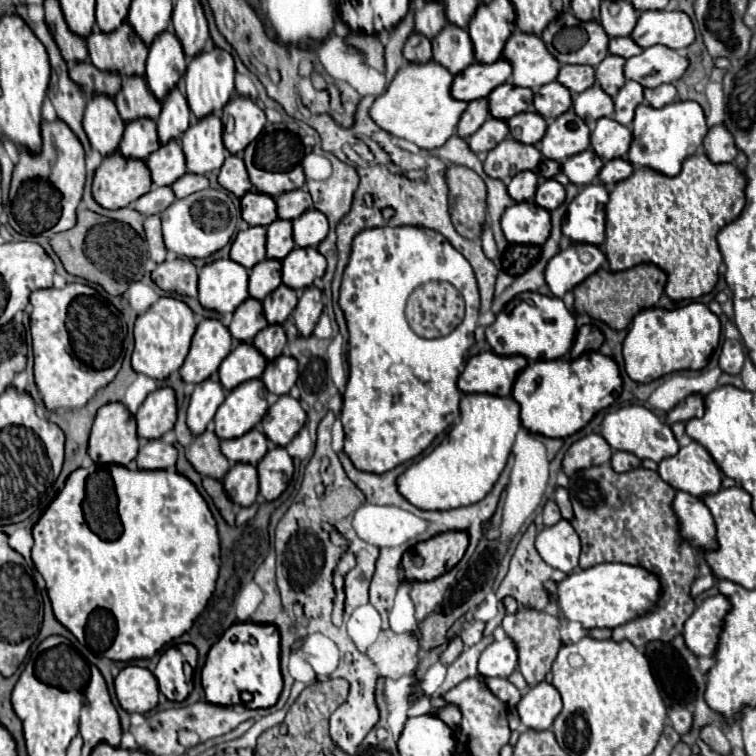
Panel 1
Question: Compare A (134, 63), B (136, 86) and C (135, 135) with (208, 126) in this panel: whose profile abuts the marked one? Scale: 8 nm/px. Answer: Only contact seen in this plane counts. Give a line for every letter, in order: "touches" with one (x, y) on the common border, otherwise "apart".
A: apart
B: apart
C: apart

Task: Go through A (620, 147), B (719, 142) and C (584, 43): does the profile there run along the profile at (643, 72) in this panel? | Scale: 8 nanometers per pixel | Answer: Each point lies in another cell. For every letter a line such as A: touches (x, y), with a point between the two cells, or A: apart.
A: apart
B: apart
C: apart

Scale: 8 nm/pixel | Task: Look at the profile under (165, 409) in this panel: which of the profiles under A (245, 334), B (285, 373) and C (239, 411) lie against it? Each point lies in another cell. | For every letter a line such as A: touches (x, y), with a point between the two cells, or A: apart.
A: apart
B: apart
C: apart

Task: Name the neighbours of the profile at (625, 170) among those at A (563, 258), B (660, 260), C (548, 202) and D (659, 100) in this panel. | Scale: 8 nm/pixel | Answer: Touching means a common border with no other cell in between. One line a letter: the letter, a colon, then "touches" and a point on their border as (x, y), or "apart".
A: apart
B: touches (623, 179)
C: apart
D: apart

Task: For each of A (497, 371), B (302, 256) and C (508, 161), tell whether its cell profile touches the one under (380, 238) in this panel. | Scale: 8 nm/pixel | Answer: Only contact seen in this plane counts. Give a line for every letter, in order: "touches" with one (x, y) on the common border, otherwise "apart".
A: touches (458, 377)
B: apart
C: apart

